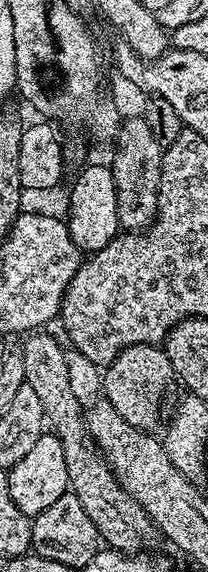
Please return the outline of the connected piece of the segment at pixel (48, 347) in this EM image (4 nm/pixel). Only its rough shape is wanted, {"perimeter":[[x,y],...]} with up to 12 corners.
{"perimeter":[[32,332],[24,381],[66,452],[103,545],[135,555],[157,527],[120,487],[70,392],[66,350]]}

